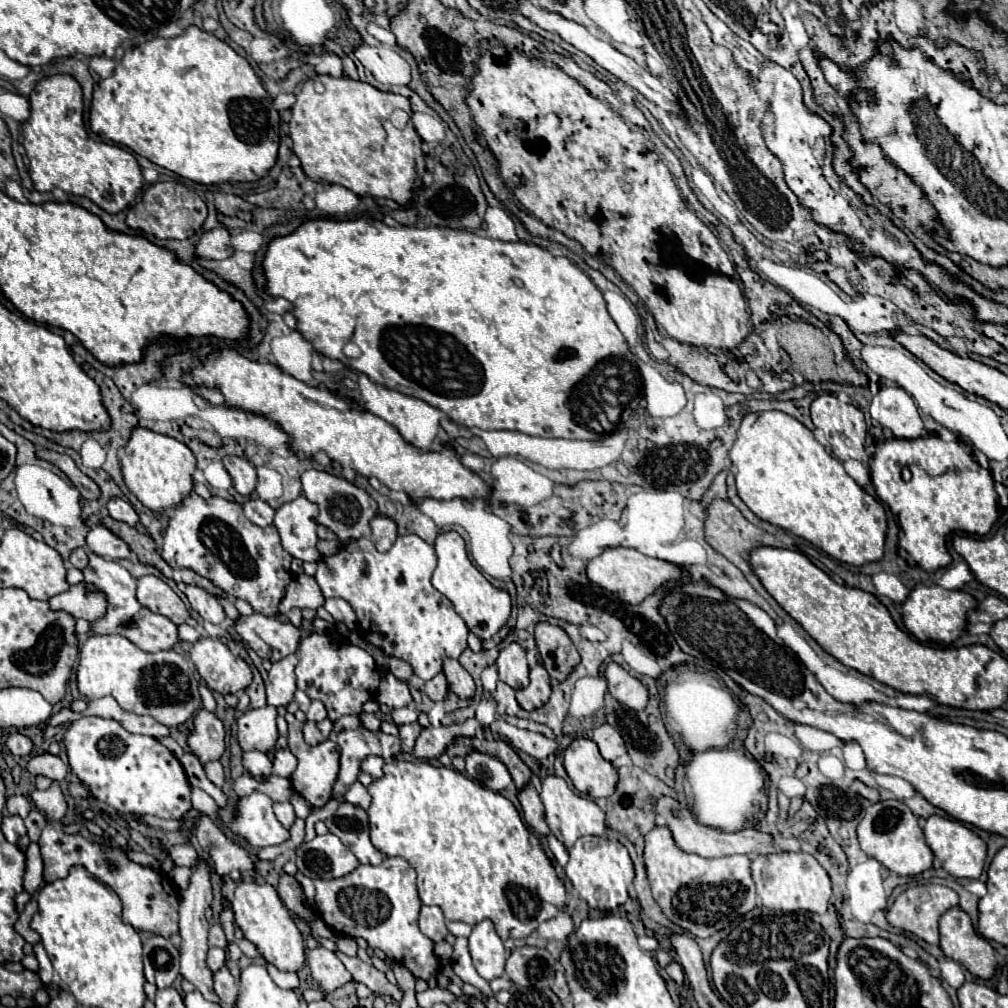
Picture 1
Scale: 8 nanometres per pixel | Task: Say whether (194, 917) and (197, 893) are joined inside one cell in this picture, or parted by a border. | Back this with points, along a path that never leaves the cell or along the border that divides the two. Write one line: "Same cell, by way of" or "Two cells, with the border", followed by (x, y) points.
Same cell, by way of (198, 905)

